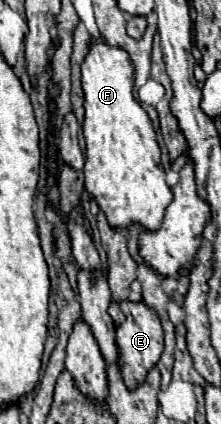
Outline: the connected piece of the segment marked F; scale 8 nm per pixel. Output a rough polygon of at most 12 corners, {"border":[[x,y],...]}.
{"border":[[128,52],[82,62],[84,180],[112,228],[172,202]]}

